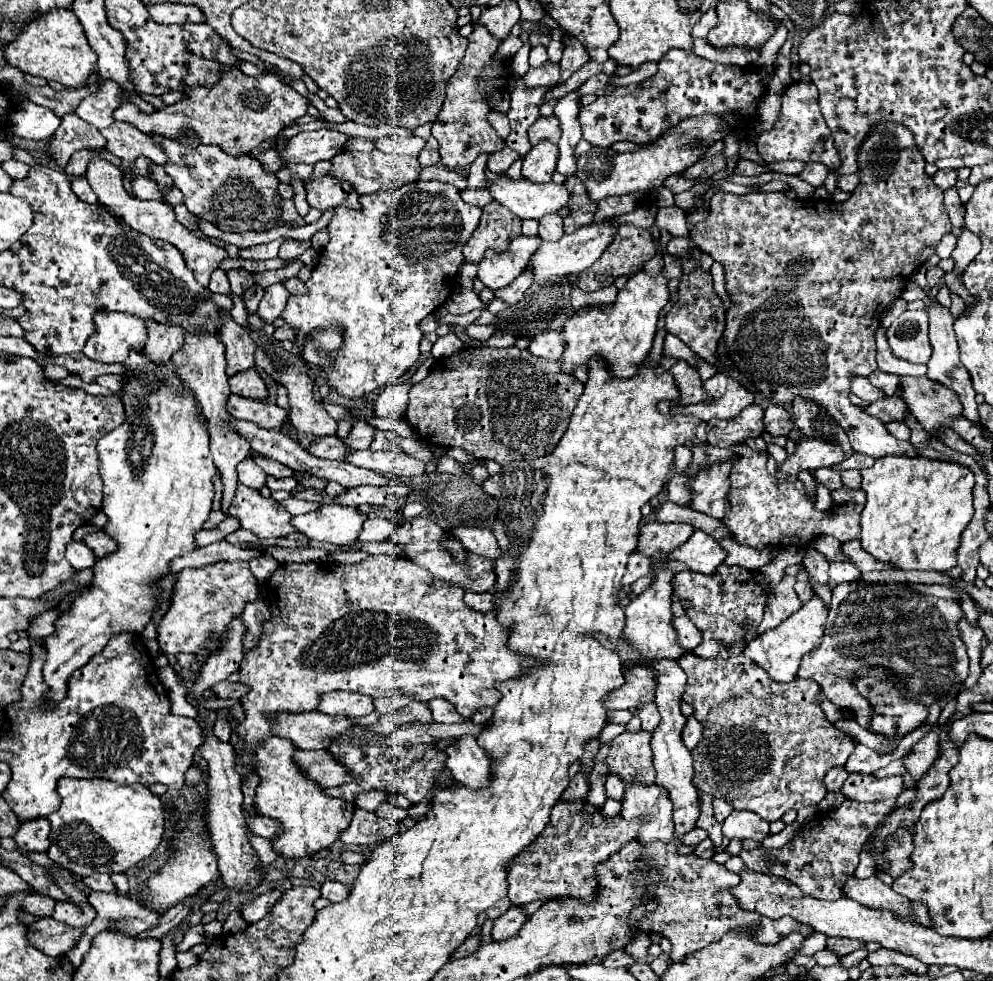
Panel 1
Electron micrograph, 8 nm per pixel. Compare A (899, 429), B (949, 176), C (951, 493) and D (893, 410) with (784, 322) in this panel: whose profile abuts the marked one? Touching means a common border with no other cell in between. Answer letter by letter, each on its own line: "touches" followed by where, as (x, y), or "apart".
A: touches (894, 435)
B: touches (936, 185)
C: touches (898, 455)
D: touches (873, 416)

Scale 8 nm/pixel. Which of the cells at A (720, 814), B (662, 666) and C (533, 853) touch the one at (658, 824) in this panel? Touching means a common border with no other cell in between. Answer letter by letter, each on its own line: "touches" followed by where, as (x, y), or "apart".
A: apart
B: touches (672, 807)
C: touches (632, 821)

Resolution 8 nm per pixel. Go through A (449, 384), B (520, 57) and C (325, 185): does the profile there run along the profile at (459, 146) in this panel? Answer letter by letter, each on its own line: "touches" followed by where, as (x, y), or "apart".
A: apart
B: touches (509, 67)
C: apart

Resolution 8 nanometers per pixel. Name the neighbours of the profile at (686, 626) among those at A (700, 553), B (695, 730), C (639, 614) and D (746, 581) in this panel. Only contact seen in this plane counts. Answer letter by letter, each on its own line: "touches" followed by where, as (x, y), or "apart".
A: apart
B: apart
C: touches (677, 636)
D: touches (697, 629)

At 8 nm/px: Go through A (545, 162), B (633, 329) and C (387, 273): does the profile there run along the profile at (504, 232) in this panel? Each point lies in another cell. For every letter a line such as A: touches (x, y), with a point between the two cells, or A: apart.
A: apart
B: apart
C: touches (471, 236)

